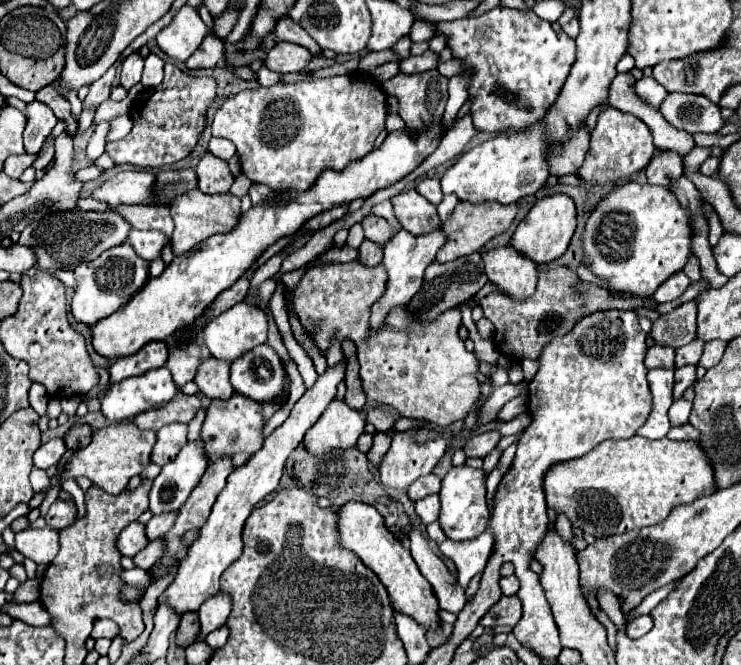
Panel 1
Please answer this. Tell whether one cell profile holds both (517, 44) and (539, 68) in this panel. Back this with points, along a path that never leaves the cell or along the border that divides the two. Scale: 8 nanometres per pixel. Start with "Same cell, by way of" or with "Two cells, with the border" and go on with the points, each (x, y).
Same cell, by way of (534, 56)

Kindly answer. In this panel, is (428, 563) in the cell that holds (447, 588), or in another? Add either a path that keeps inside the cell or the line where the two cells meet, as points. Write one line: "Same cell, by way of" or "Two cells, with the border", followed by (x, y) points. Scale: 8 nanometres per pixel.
Same cell, by way of (433, 577)

